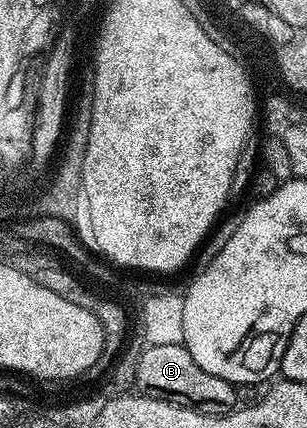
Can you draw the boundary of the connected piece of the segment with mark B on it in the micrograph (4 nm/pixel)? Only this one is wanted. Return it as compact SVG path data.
M184 343L146 346L139 357L136 386L154 399L166 399L184 407L192 405L198 409L229 409L238 402L238 388L223 381L223 377L215 377L215 373L207 373L207 369L202 369Z

